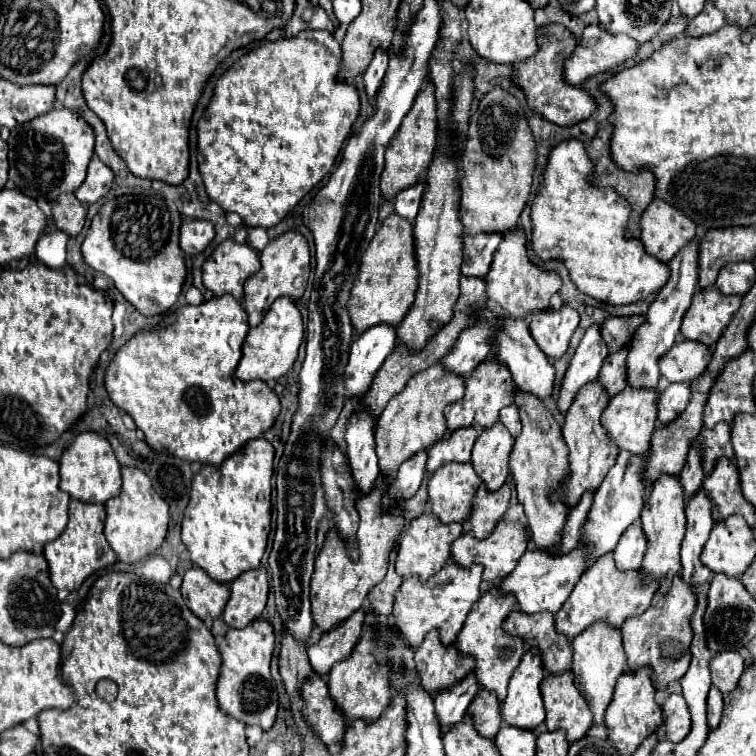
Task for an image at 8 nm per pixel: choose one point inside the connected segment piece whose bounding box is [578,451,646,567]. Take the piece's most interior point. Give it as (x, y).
(617, 504)

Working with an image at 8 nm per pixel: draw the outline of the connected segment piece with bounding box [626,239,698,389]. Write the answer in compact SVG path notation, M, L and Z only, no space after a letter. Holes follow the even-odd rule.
M694 239L690 245L686 245L670 263L670 281L660 289L658 297L646 311L646 321L636 329L630 345L628 345L628 357L626 357L626 381L630 387L638 389L656 389L660 379L658 361L660 357L674 345L682 315L690 307L690 299L696 293L698 283L698 241ZM640 331L640 335L638 335Z

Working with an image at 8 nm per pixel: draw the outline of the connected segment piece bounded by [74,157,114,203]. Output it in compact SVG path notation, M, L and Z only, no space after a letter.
M98 157L90 159L88 165L88 173L84 183L74 191L74 195L78 197L78 201L82 203L96 203L98 199L102 199L108 191L110 185L114 181L114 173L110 167L106 167L102 161L98 161Z

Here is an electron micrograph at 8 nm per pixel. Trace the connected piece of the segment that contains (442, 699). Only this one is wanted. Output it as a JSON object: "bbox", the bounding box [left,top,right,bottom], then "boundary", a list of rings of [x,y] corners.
{"bbox":[434,673,478,733],"boundary":[[[470,673],[458,685],[454,685],[454,689],[450,687],[450,691],[442,691],[442,693],[434,695],[434,709],[438,713],[438,721],[442,721],[444,733],[446,733],[446,729],[450,729],[452,725],[456,725],[464,719],[464,713],[476,693],[478,693],[476,677],[474,677],[474,673]]]}

